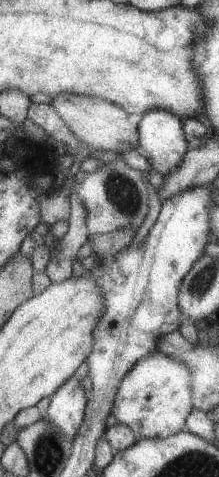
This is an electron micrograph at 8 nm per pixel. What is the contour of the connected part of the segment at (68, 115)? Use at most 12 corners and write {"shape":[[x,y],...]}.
{"shape":[[59,93],[50,105],[94,151],[139,146],[137,124],[115,103]]}

